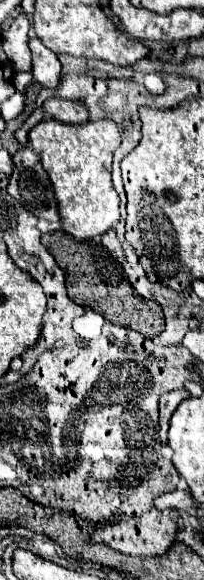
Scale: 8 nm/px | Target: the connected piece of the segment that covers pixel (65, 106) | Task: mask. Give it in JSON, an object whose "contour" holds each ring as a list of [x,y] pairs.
{"contour":[[[51,97],[43,103],[43,111],[47,117],[63,123],[85,123],[87,121],[87,107],[77,101],[63,101],[57,97]]]}

